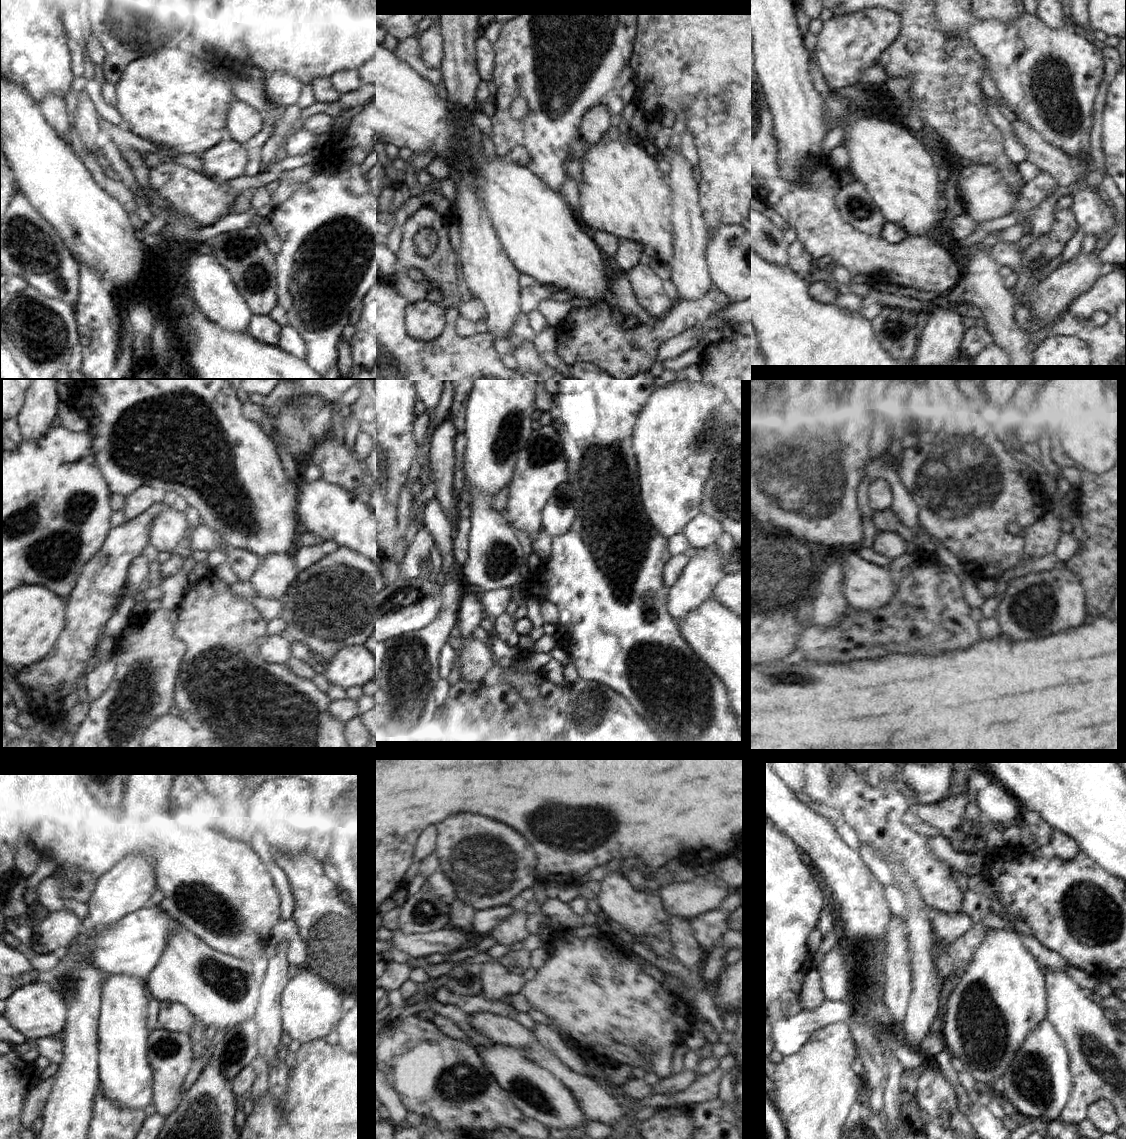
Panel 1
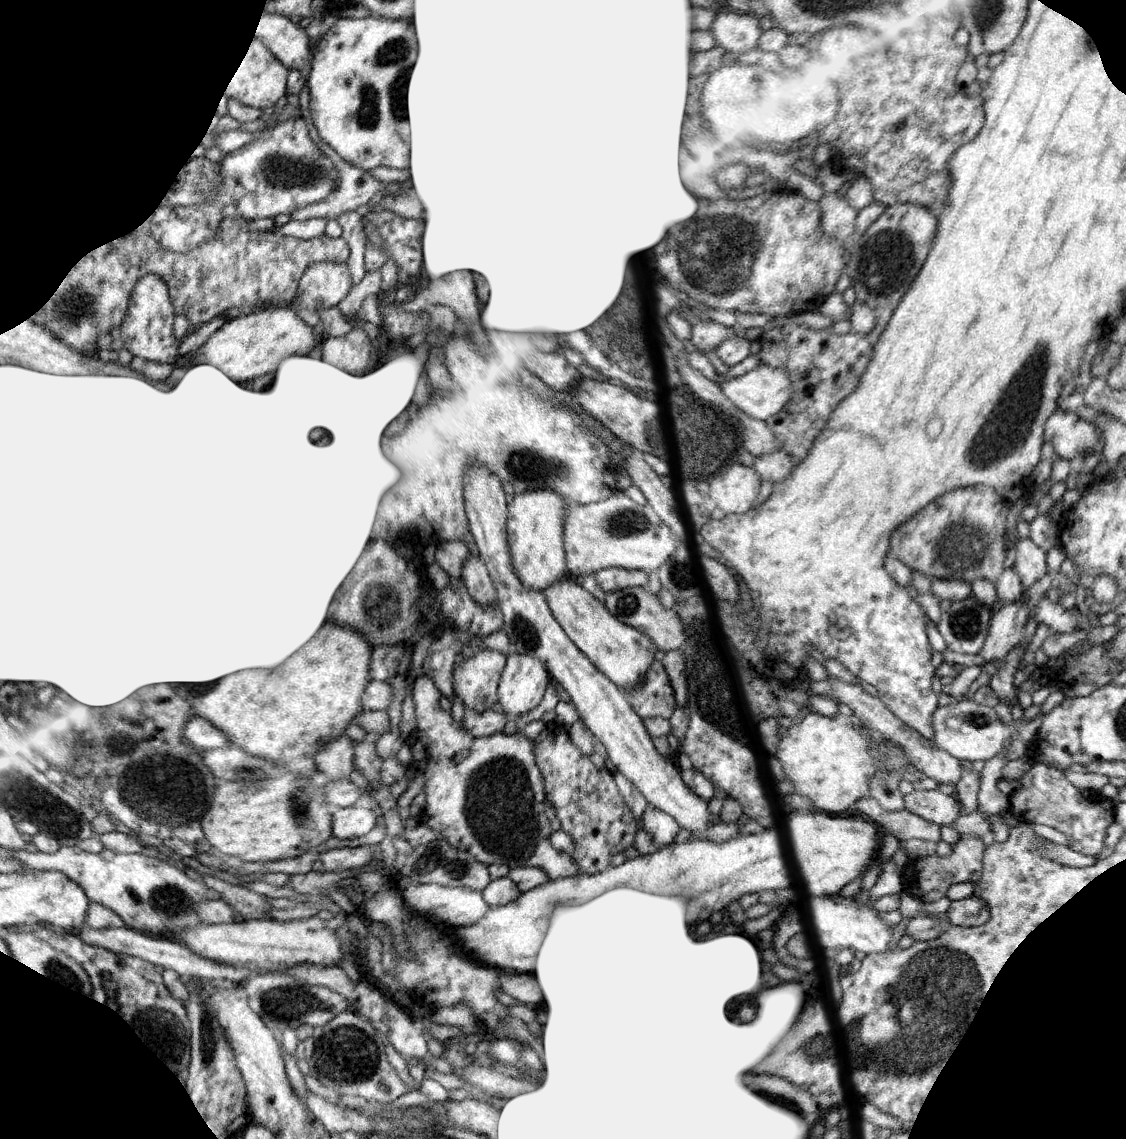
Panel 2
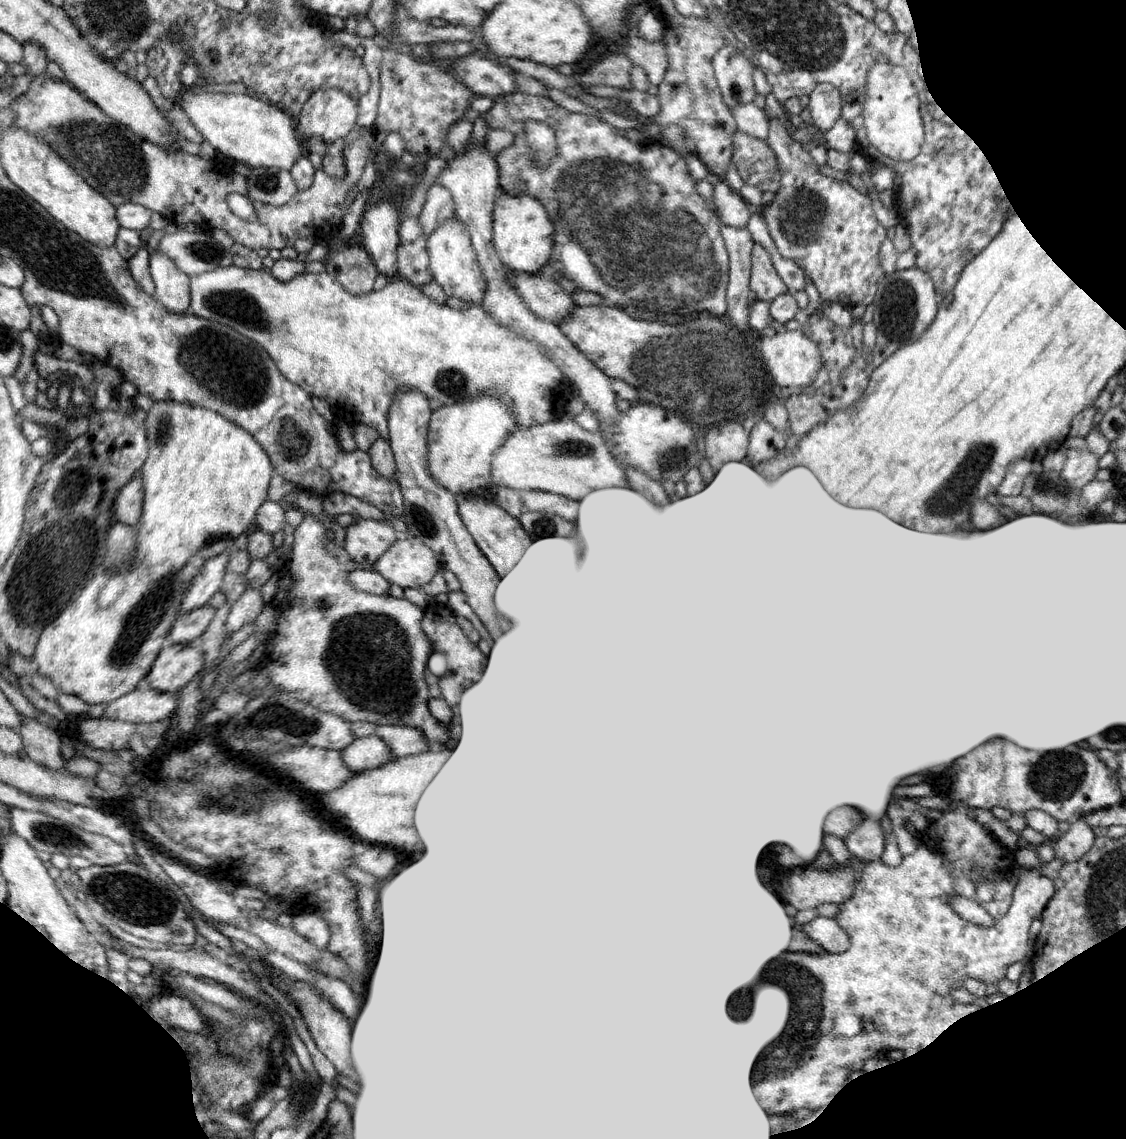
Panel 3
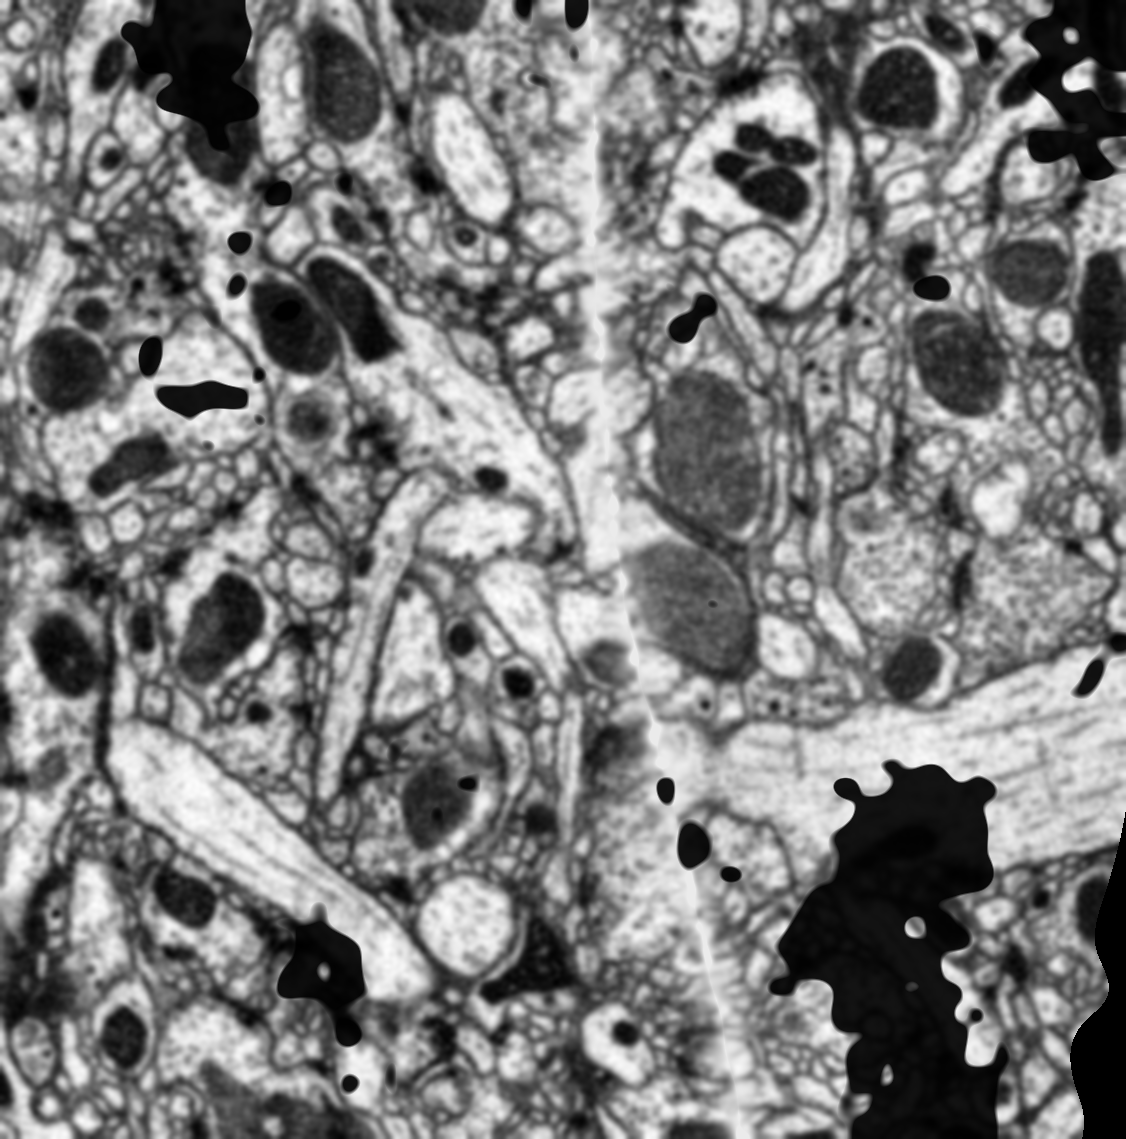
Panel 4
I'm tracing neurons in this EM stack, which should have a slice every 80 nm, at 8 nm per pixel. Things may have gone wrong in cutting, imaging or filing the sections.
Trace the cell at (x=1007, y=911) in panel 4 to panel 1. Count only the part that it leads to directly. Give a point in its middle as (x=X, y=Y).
(x=682, y=901)

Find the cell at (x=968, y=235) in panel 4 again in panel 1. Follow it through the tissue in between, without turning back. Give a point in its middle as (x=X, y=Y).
(x=274, y=575)

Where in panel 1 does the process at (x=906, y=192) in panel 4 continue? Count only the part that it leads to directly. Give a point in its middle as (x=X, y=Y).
(x=168, y=526)

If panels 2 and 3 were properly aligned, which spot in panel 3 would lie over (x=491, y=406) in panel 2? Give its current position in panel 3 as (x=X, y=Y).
(x=446, y=325)

